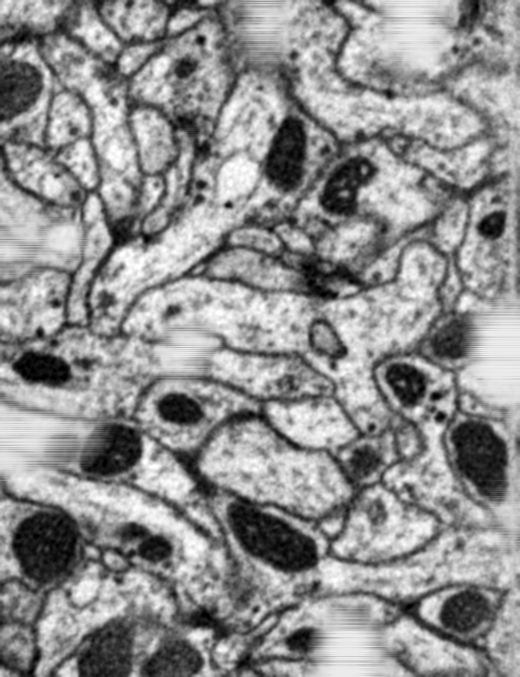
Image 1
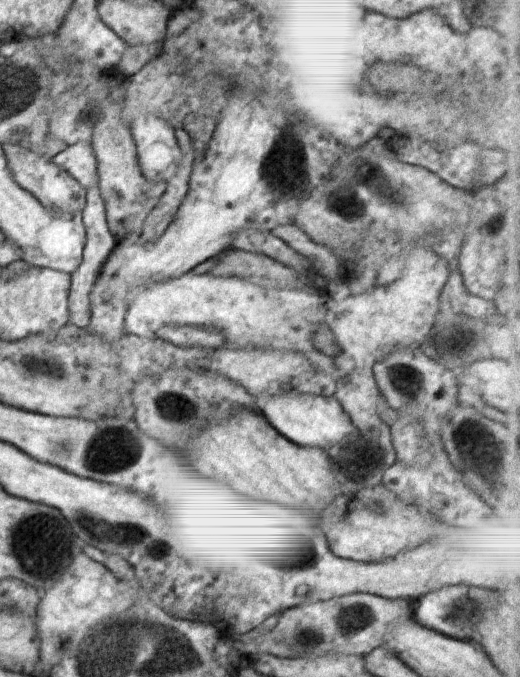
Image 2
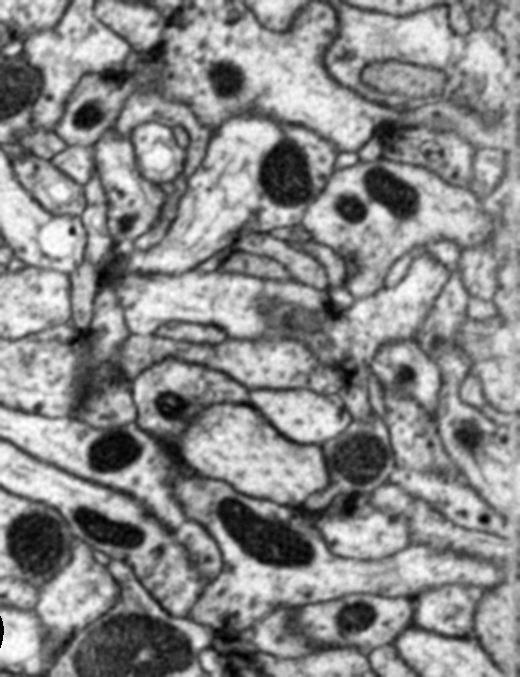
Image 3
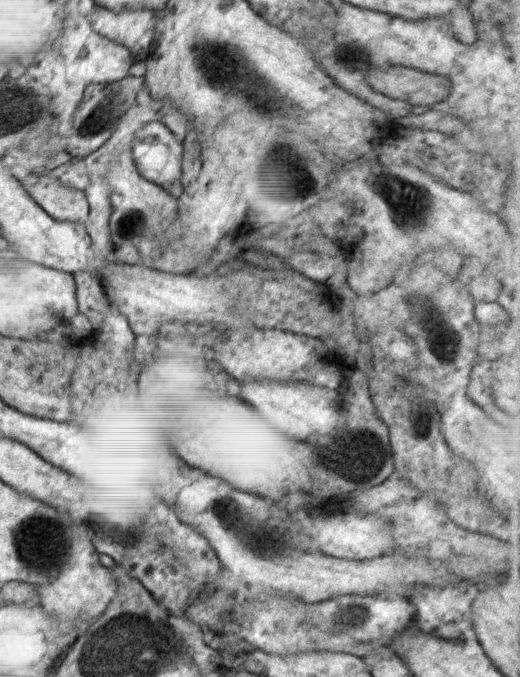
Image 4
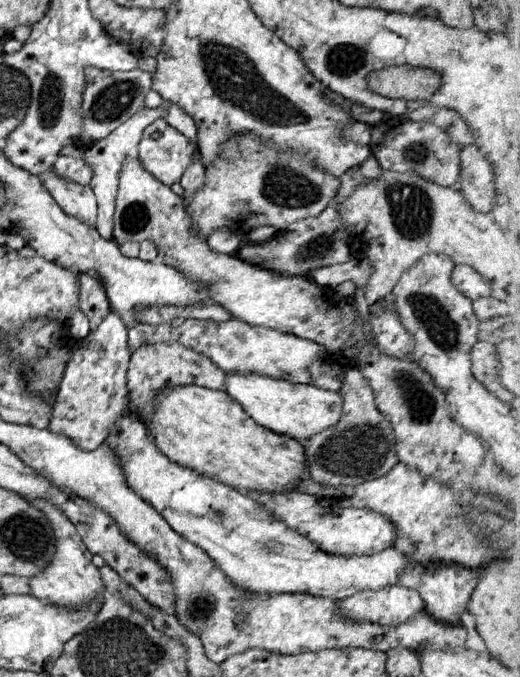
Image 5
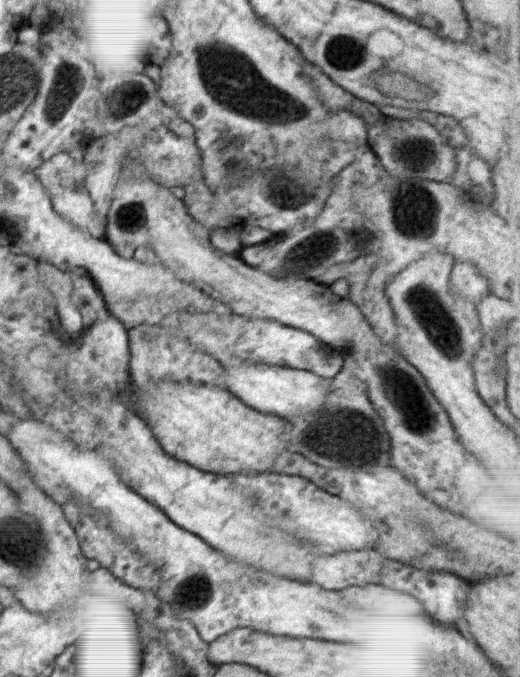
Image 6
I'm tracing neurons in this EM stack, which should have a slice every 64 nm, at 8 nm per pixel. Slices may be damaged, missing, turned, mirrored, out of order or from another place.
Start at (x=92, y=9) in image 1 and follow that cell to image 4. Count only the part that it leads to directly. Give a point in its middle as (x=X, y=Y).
(x=61, y=75)

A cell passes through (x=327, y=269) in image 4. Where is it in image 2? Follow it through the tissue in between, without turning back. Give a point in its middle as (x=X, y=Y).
(x=275, y=248)

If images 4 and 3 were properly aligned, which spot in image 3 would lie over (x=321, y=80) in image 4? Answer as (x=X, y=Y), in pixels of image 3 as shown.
(x=320, y=83)

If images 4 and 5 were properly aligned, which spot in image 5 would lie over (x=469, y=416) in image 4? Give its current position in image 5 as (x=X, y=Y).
(x=474, y=394)

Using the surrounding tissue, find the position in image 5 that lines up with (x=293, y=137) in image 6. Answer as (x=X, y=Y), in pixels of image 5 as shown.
(x=294, y=140)

